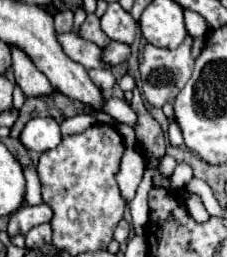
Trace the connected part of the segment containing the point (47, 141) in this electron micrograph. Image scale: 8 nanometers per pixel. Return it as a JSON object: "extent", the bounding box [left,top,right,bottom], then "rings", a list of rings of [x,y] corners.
{"extent":[19,117,61,151],"rings":[[[45,117],[45,119],[31,119],[21,135],[19,135],[19,141],[25,149],[31,149],[31,151],[47,151],[47,149],[53,149],[55,145],[59,145],[61,141],[61,131],[59,131],[59,123],[51,117]]]}

